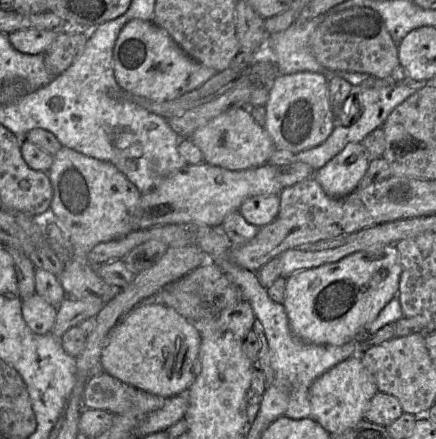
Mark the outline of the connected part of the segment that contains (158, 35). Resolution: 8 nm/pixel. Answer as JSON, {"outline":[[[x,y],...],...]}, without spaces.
{"outline":[[[140,19],[129,21],[121,29],[113,49],[113,72],[124,92],[155,102],[172,100],[192,91],[216,73],[188,56],[165,29]]]}

